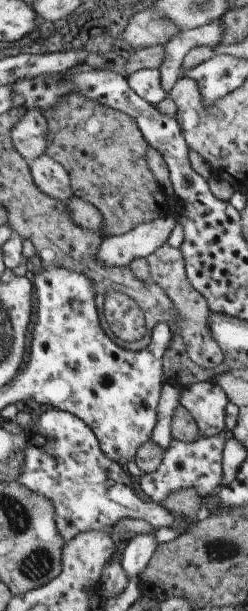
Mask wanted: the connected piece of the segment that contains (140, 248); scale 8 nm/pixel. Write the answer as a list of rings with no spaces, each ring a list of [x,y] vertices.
[[[168,215],[139,224],[126,234],[104,237],[97,260],[105,266],[127,267],[135,258],[145,259],[167,243],[175,224],[175,218]]]

